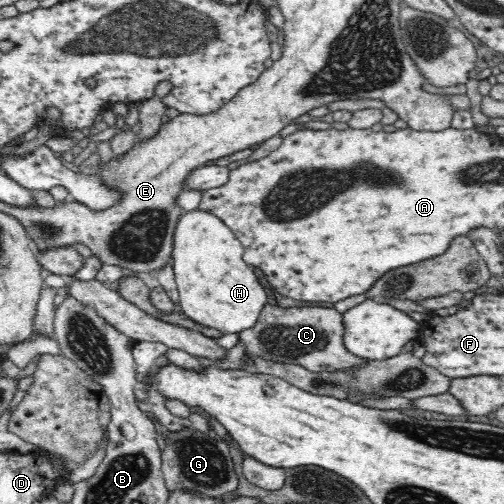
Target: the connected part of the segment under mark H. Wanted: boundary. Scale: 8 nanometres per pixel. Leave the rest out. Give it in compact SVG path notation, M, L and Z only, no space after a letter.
M194 209L180 215L173 236L171 266L179 291L179 304L186 316L224 333L238 333L252 328L258 322L261 310L268 304L268 294L260 285L254 270L250 270L250 266L246 264L243 254L242 243L231 228L228 228L214 213Z

